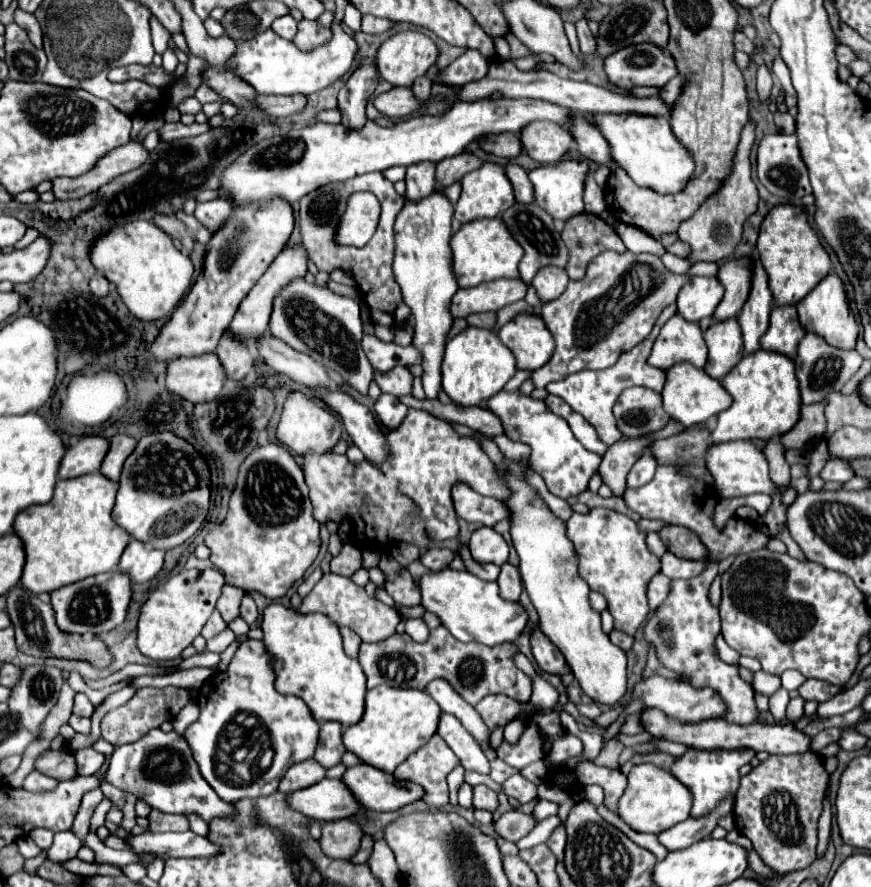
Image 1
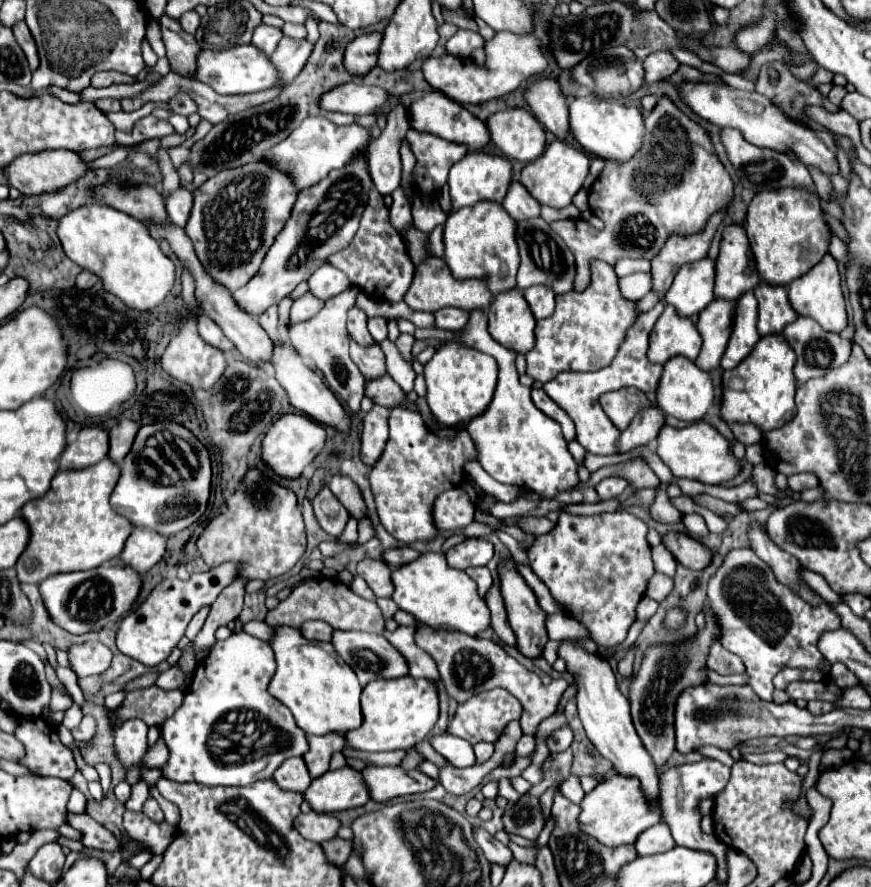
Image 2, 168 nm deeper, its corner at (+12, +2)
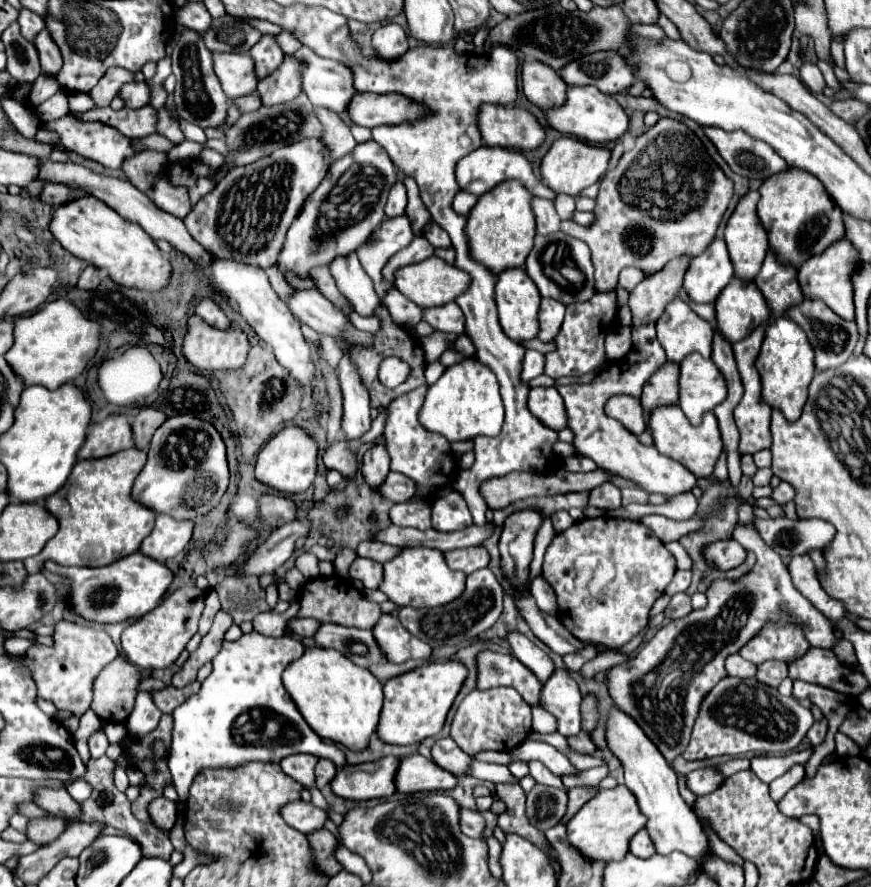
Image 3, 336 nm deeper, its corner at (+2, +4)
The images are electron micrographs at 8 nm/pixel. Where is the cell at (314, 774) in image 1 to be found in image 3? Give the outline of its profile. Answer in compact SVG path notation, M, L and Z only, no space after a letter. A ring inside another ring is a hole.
M308 753L290 755L290 757L280 761L282 771L286 775L290 775L294 781L298 781L300 785L304 785L304 787L314 785L314 767L316 767L316 763L318 763L318 757L308 755Z

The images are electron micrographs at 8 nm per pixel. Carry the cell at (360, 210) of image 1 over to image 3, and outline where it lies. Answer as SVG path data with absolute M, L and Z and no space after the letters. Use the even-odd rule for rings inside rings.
M376 141L360 143L346 157L338 159L290 225L278 259L280 271L290 269L306 279L314 265L328 265L334 257L352 253L384 221L384 205L396 179L394 163Z

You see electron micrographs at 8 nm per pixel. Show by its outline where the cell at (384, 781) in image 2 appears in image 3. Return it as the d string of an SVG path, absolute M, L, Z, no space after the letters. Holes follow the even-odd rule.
M420 753L408 755L402 759L396 787L400 793L416 793L416 791L446 791L454 789L458 777L446 769L440 769L432 759L422 757Z

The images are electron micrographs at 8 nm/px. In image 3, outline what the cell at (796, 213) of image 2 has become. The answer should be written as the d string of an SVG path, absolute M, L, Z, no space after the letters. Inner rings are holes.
M788 167L760 185L758 217L768 233L770 247L780 261L798 265L802 259L822 253L830 243L844 237L842 211L834 205L832 197L826 193L822 181L812 173L796 167Z

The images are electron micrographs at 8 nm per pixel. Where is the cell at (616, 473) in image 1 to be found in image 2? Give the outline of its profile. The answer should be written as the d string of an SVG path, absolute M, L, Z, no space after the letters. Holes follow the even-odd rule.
M652 405L648 411L640 411L640 415L636 415L636 421L632 421L630 427L620 433L620 439L616 443L618 453L628 453L642 445L654 445L662 427L664 413L656 405Z

